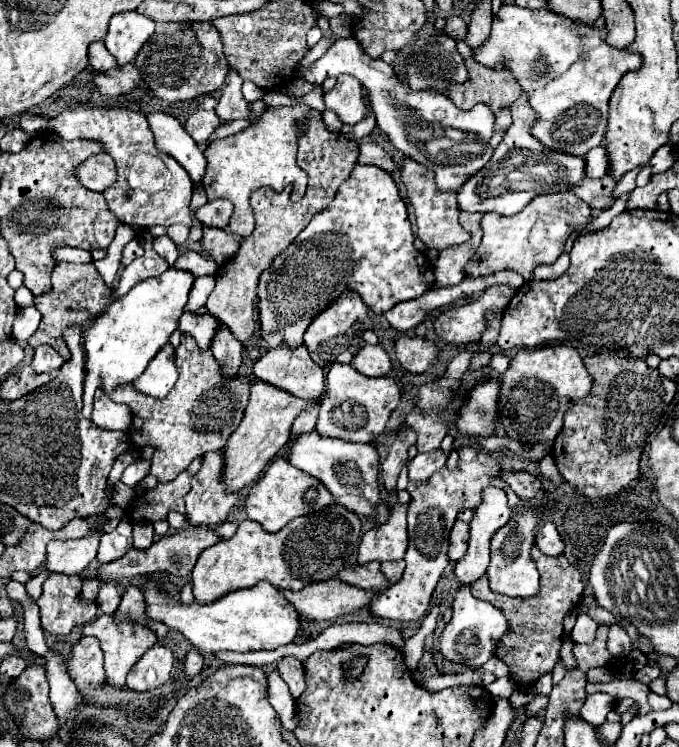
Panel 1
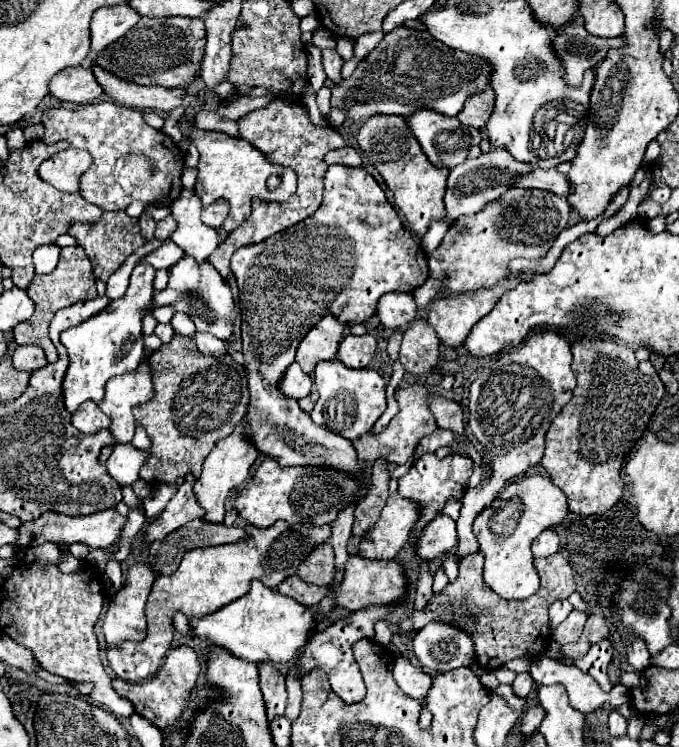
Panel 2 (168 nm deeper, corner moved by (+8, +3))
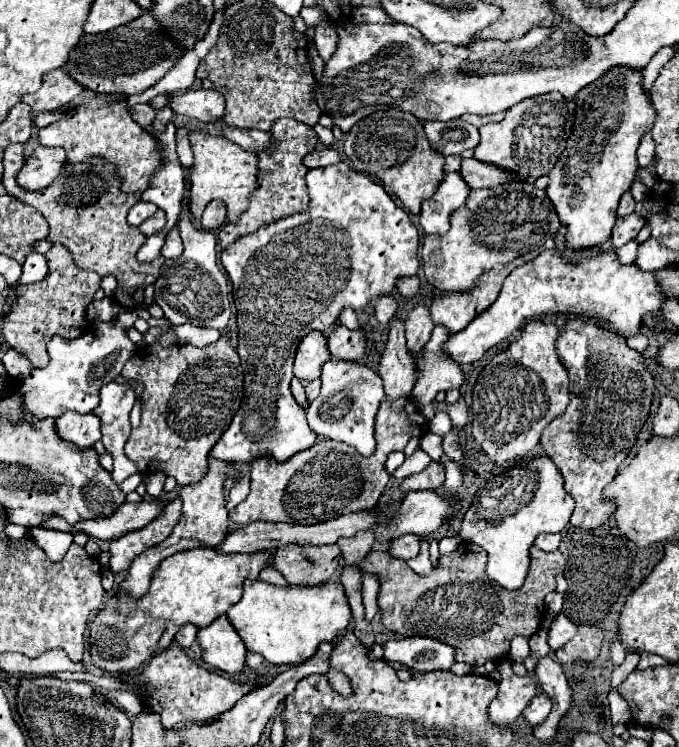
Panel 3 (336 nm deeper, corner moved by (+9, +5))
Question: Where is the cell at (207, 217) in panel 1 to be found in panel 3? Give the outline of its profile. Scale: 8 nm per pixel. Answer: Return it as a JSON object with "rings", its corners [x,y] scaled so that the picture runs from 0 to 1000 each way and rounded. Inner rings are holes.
{"rings":[[[314,266],[302,282],[299,282],[299,290],[296,290],[296,301],[308,309],[317,309],[323,307],[328,299],[331,299],[331,272],[323,269],[323,266]]]}

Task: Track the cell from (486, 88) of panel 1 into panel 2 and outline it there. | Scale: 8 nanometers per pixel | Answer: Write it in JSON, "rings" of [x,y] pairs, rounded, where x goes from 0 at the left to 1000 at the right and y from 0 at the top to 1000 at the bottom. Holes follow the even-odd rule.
{"rings":[[[719,114],[719,119],[695,127],[695,130],[683,138],[680,151],[675,154],[677,165],[713,175],[713,173],[716,173],[716,165],[719,165],[719,157],[722,157],[725,149],[728,149],[728,138],[730,138],[730,124],[728,124],[728,119]]]}

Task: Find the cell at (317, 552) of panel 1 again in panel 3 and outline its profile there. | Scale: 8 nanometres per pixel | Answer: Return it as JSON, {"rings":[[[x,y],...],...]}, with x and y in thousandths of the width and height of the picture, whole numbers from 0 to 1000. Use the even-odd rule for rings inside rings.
{"rings":[[[290,732],[240,748],[222,772],[219,791],[208,802],[190,797],[175,799],[169,794],[131,834],[131,874],[137,890],[155,901],[199,901],[228,874],[246,869],[272,834],[302,839],[346,810],[355,802],[358,778],[378,775],[381,764],[396,759],[396,746],[399,738],[331,743],[320,735]]]}

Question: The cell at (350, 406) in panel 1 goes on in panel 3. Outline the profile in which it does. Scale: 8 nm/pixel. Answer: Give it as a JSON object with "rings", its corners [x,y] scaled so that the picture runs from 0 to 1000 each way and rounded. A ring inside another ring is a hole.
{"rings":[[[482,483],[473,497],[473,526],[455,539],[452,564],[461,580],[479,588],[505,590],[523,598],[532,609],[546,609],[552,604],[549,564],[564,537],[564,510],[541,489],[523,483]]]}

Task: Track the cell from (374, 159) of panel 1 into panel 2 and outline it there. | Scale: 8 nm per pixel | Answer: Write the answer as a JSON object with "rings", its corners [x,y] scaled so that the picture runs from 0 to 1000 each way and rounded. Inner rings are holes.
{"rings":[[[504,197],[495,202],[486,202],[477,216],[483,221],[510,221],[510,224],[530,224],[533,221],[533,210],[521,197]]]}

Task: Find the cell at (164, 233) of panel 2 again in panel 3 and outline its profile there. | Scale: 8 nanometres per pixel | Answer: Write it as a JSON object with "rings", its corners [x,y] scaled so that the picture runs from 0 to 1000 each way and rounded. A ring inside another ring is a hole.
{"rings":[[[231,280],[228,288],[222,288],[219,293],[214,293],[214,296],[205,301],[205,307],[208,307],[211,315],[225,315],[225,312],[237,309],[240,304],[243,304],[243,282],[237,282],[237,280]]]}

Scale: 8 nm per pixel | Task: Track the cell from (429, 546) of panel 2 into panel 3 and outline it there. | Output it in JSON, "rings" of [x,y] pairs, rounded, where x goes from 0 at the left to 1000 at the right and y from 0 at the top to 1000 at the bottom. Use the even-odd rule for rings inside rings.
{"rings":[[[594,716],[594,719],[576,724],[573,740],[579,746],[585,746],[585,748],[602,751],[605,746],[614,746],[614,740],[617,740],[617,724],[620,724],[620,719],[614,719],[614,716]]]}

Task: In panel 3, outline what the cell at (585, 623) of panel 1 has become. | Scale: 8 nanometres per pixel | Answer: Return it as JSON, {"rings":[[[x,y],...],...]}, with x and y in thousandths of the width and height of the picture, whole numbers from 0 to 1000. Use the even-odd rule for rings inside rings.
{"rings":[[[820,823],[811,831],[811,839],[806,845],[806,861],[811,866],[811,871],[820,871],[823,866],[829,866],[838,855],[844,855],[850,847],[850,839],[832,826],[832,823]]]}

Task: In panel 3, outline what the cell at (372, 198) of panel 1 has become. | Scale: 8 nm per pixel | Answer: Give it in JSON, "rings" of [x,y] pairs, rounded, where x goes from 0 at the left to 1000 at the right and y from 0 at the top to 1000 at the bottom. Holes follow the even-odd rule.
{"rings":[[[508,216],[458,226],[449,234],[449,242],[455,253],[452,282],[399,296],[325,336],[325,355],[343,379],[349,411],[349,473],[361,497],[361,531],[343,558],[343,566],[317,593],[317,601],[311,601],[311,614],[331,620],[370,620],[381,612],[399,609],[408,617],[420,617],[458,598],[458,593],[467,593],[470,585],[452,569],[449,550],[437,542],[426,521],[432,507],[432,478],[440,456],[458,443],[473,443],[482,451],[493,440],[505,411],[535,414],[546,400],[579,392],[585,371],[614,368],[617,363],[617,309],[599,282],[582,274],[564,248],[520,229]]]}

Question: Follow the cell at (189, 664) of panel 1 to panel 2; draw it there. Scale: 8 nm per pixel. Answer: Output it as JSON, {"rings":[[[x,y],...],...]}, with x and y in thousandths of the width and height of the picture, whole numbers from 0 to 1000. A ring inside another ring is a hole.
{"rings":[[[265,863],[247,874],[247,880],[242,882],[242,890],[236,893],[236,898],[230,901],[227,909],[212,912],[212,914],[189,914],[189,912],[180,912],[171,906],[165,917],[174,930],[186,933],[197,944],[203,957],[215,960],[230,973],[244,976],[265,960],[265,954],[274,944],[274,936],[280,933],[280,928],[289,917],[292,904],[295,904],[295,888],[292,888],[289,871],[277,863]]]}

